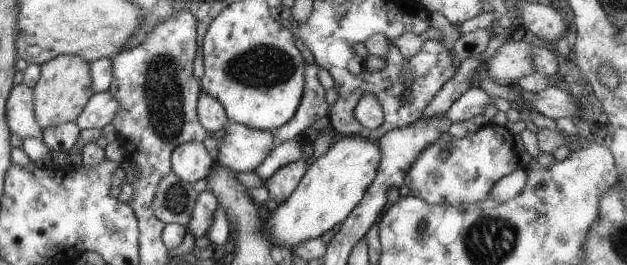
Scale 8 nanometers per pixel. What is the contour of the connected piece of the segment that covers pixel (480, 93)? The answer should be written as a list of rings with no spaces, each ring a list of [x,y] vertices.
[[[478,85],[470,86],[444,114],[444,119],[450,123],[460,120],[471,120],[474,115],[482,113],[486,105],[493,104],[492,98],[488,96]]]

